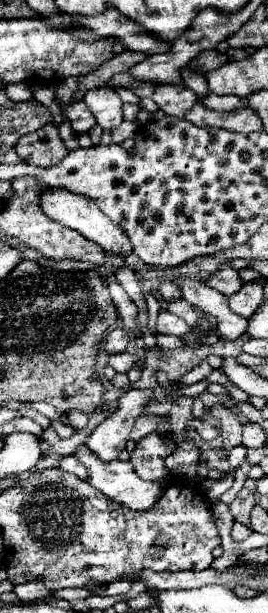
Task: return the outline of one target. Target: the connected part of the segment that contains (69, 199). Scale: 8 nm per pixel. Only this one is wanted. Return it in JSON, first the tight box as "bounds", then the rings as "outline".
{"bounds":[41,186,131,254],"outline":[[[49,186],[43,190],[41,194],[41,210],[53,220],[59,222],[61,226],[67,226],[71,230],[77,230],[79,234],[91,238],[93,242],[97,242],[103,250],[111,252],[111,254],[131,254],[131,242],[129,238],[121,232],[121,226],[113,224],[97,206],[93,198],[87,198],[83,194],[71,194],[69,190],[63,188],[55,188]]]}

